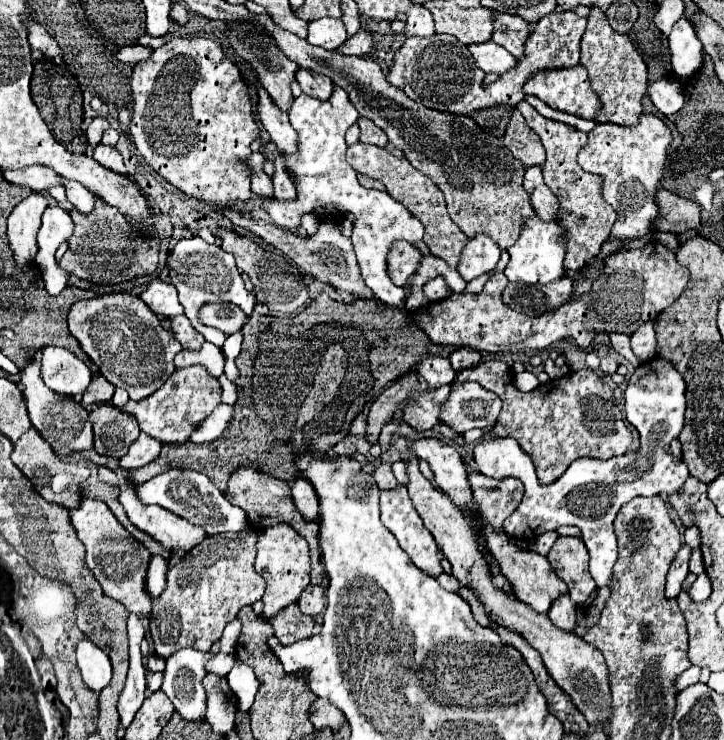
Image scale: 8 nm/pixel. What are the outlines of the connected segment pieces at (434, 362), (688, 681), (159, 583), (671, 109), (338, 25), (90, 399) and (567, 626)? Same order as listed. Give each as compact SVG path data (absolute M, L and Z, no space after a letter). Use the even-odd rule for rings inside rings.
M430 357L420 363L416 363L418 373L426 379L430 389L438 389L442 385L450 385L456 377L456 371L450 367L448 359L442 357Z
M688 669L688 671L684 671L684 673L678 677L678 681L676 681L676 689L682 691L682 689L686 689L688 685L694 685L694 683L698 681L698 677L700 677L700 669Z
M154 555L146 575L146 587L166 587L166 575L170 571L170 559Z
M670 79L654 81L648 87L648 95L650 95L652 103L658 107L658 111L664 115L674 115L684 105L680 85L676 81L670 81Z
M316 19L308 23L306 39L310 45L336 49L346 41L346 29L340 19Z
M94 375L90 387L82 395L82 405L86 409L90 409L96 403L108 403L112 399L112 395L114 395L114 385L108 383L102 375Z
M562 595L550 607L548 617L558 629L574 631L574 627L576 627L576 605L570 601L568 595Z

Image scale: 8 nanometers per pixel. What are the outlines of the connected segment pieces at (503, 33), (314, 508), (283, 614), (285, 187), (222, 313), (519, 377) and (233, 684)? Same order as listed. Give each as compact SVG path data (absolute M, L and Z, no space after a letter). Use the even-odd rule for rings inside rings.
M504 13L504 15L498 15L498 19L496 19L492 41L506 47L512 55L522 59L530 31L532 31L532 27L530 27L530 23L526 23L526 19Z
M302 477L292 481L290 487L292 487L294 503L298 511L304 515L304 519L316 521L318 519L318 495L314 495L314 487L310 487L310 483L306 483L306 479Z
M296 603L284 607L276 617L268 619L268 623L274 627L274 635L282 643L296 643L314 635L314 619L310 615L302 615Z
M278 153L273 162L276 167L276 171L272 175L275 198L278 201L284 201L284 198L294 200L294 198L296 197L296 190L289 176L284 171L283 154Z
M208 303L200 309L200 321L204 325L216 327L220 331L224 331L226 335L236 333L244 327L244 323L248 321L248 317L242 313L242 309L234 303Z
M524 371L514 375L514 385L516 385L520 391L530 392L537 389L540 382L532 372Z
M232 653L232 659L234 659L234 667L230 669L230 673L226 675L226 681L232 689L232 693L236 695L238 699L238 705L242 709L250 709L250 705L254 703L254 697L256 697L256 691L260 687L254 671L242 663L242 659L238 659L236 653Z

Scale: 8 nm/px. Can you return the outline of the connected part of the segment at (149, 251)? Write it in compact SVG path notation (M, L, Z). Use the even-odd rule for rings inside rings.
M96 199L96 209L90 215L72 213L74 235L68 239L70 249L58 261L58 267L74 277L88 279L92 283L120 283L134 275L154 273L158 265L160 243L156 239L140 239L128 219L112 205Z

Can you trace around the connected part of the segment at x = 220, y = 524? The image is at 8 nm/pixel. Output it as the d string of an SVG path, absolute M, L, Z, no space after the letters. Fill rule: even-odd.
M166 471L140 483L138 495L144 503L156 503L176 513L192 525L202 525L208 535L214 533L238 533L238 531L254 531L246 519L246 511L228 503L218 487L208 477L184 477L184 471Z

